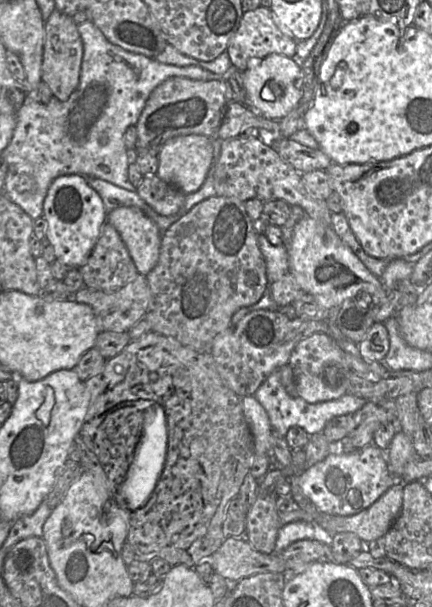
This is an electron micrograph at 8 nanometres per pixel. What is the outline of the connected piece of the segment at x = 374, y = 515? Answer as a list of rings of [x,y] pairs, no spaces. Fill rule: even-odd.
[[[397,481],[371,506],[351,516],[323,513],[319,525],[331,534],[356,534],[364,543],[383,536],[400,513],[403,500],[403,483]]]

